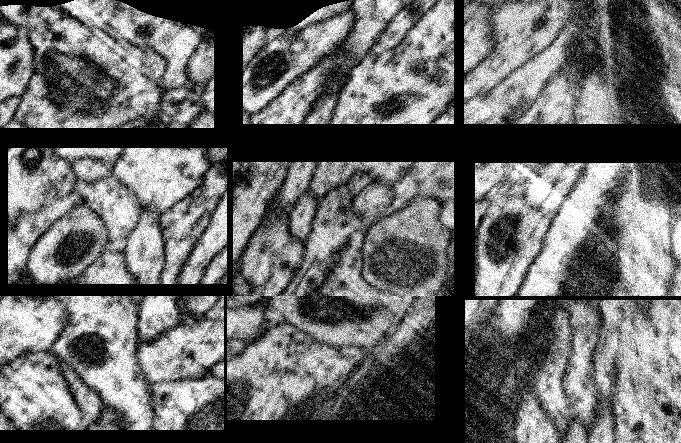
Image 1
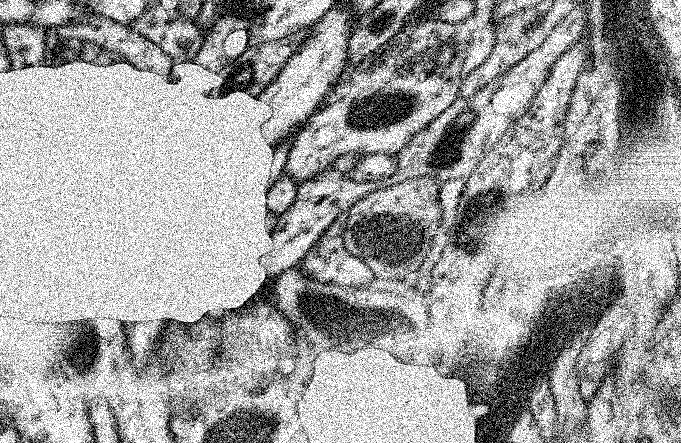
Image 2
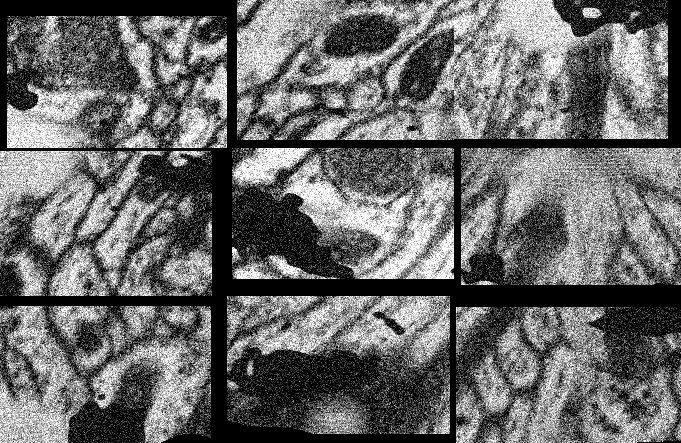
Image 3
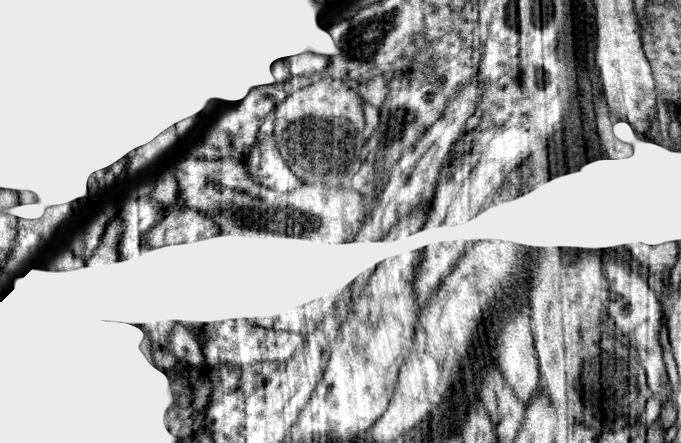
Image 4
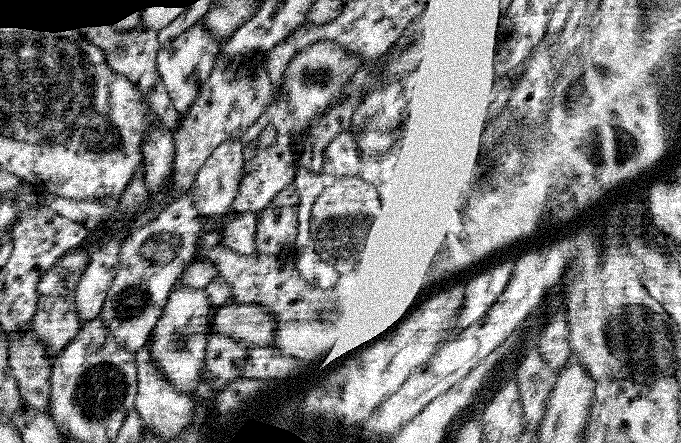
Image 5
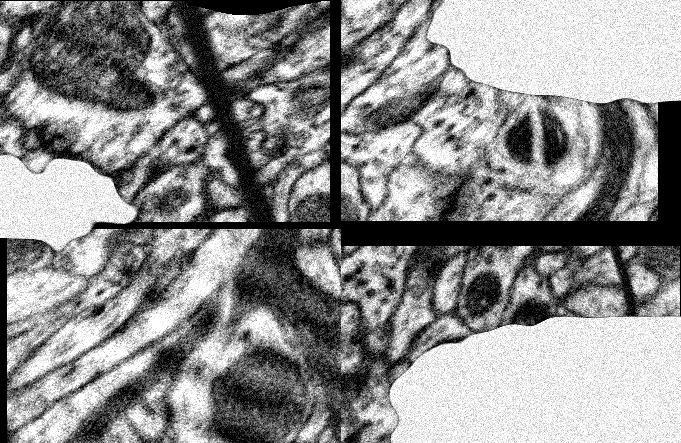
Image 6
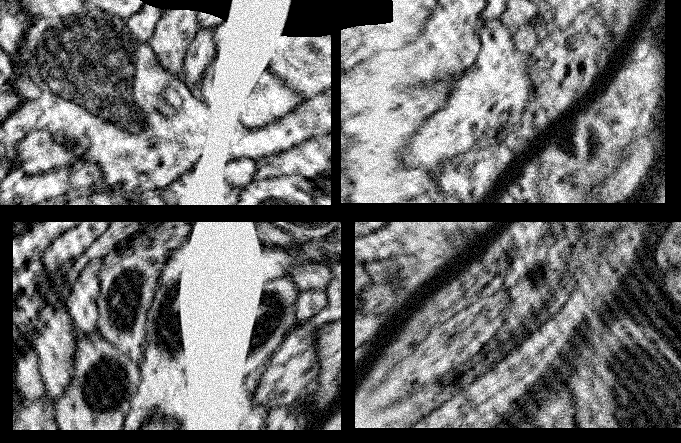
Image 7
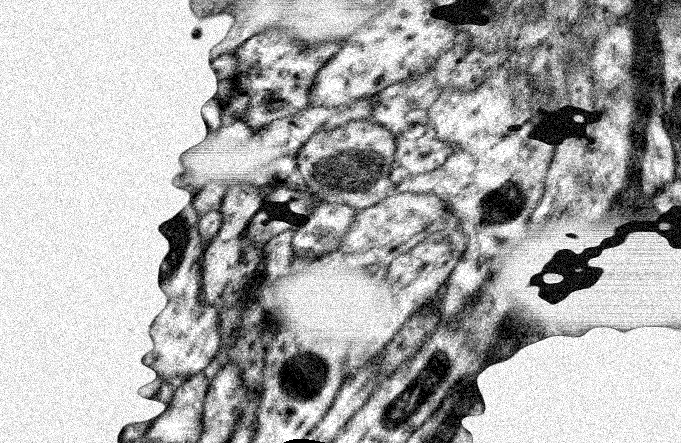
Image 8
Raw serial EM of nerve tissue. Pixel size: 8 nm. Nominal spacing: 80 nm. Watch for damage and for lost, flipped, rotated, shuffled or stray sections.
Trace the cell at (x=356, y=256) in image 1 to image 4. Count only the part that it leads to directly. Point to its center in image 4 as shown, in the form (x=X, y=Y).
(x=265, y=165)

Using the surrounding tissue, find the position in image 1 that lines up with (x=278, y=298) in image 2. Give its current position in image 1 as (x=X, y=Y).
(x=263, y=297)

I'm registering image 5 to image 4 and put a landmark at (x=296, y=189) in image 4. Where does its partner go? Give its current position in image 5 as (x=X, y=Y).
(x=333, y=280)

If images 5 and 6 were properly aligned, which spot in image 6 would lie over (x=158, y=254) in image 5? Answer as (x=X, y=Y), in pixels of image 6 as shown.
(x=173, y=206)

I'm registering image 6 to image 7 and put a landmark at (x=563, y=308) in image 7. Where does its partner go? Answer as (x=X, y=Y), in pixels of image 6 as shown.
(x=190, y=313)

